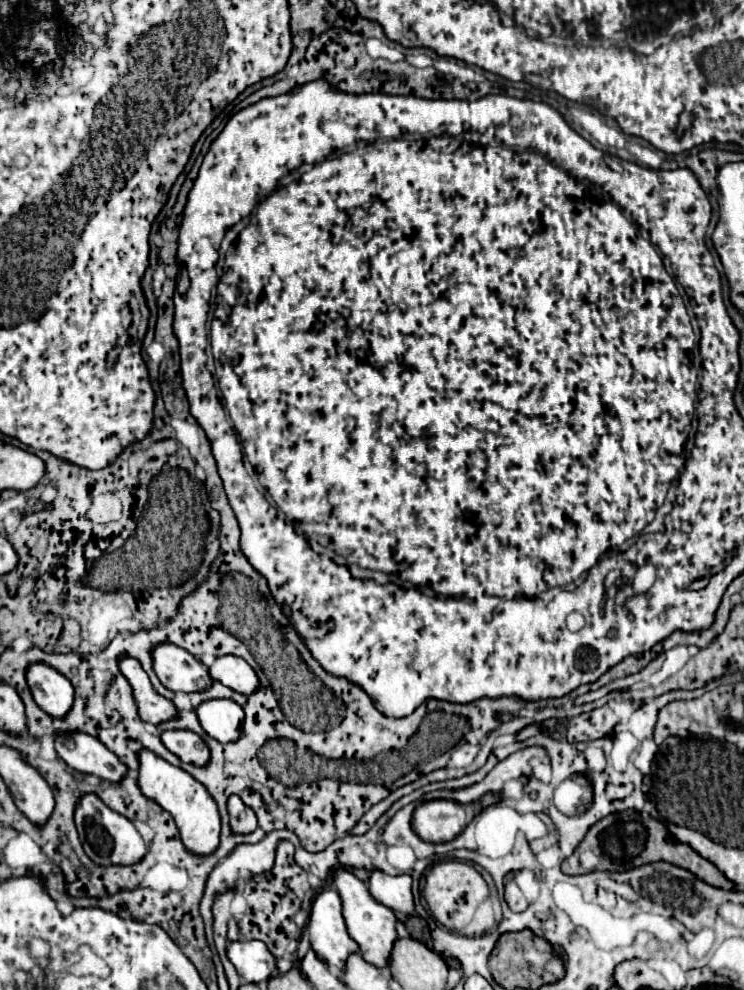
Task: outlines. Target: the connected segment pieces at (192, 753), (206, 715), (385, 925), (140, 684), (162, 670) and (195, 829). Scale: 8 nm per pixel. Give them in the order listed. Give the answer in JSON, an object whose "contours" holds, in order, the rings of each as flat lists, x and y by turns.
{"contours":[[[165,730,161,734,161,742,167,750,181,758,181,762,207,764,207,744,191,730]],[[205,700,195,708,195,714,211,738,219,742,239,738,243,710,233,700]],[[337,868,335,870,335,876,333,876,333,884,343,900,343,918,345,918,345,924,347,924,347,930,349,930,349,936,359,944,359,954,369,962,369,964,375,964,379,968,387,966,387,956,389,956,389,950,393,948,393,942,397,938,397,932,395,932,395,914,391,908,383,906,381,902,377,902,367,884,363,880,359,880,351,870,347,868]],[[125,656,119,662,119,670,127,678,129,686,133,688,133,698,135,698,135,704,139,708,139,716,143,722,159,724,159,722,175,716,175,704,171,704,171,700,159,696,153,690,149,676,141,668,139,660]],[[155,644,151,658,157,678,165,688,173,692,199,692,203,688,209,688,213,682,207,666,175,644]],[[145,748,139,750,137,760,139,760,137,784,143,796,147,796,149,800,155,800,163,810,167,810,173,816,185,848,199,856,215,852,215,848,219,846,221,816,219,816,217,802,207,792,207,788,203,788,203,784,195,780,191,774,187,774,183,768,169,764,167,760,163,760,151,750,145,750]]]}

